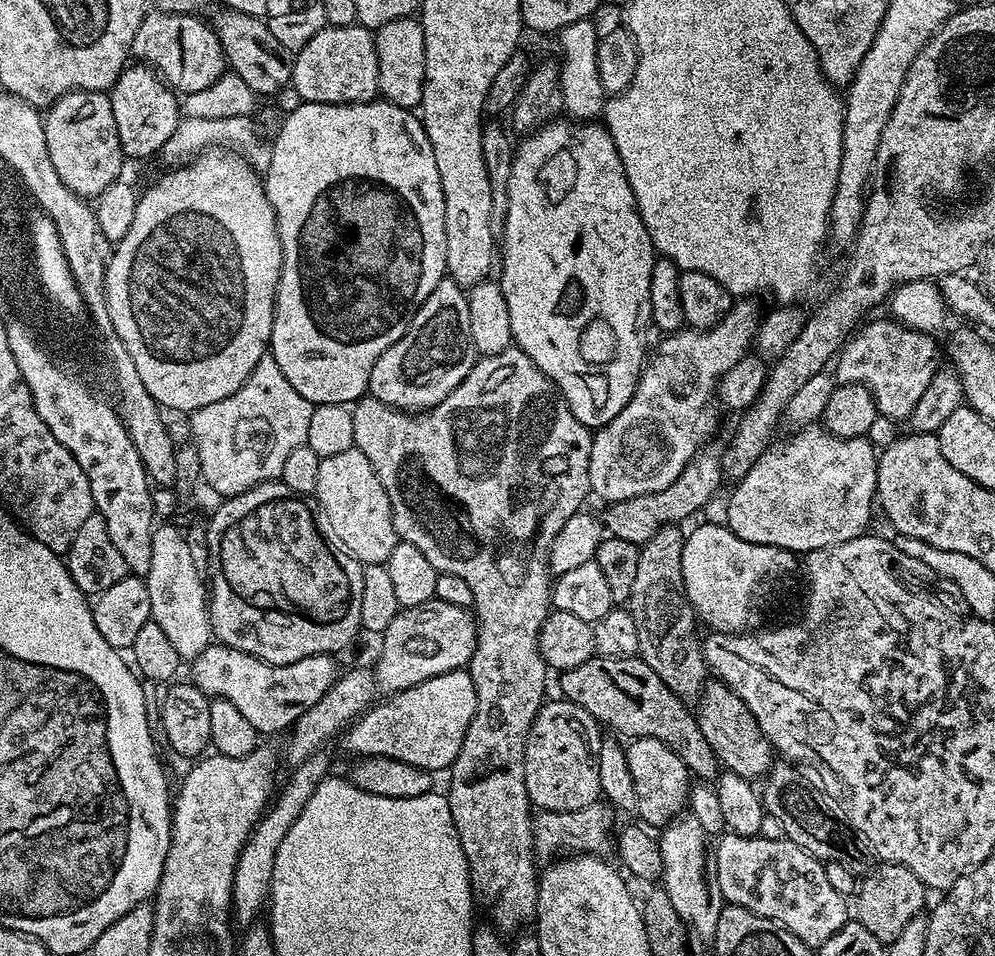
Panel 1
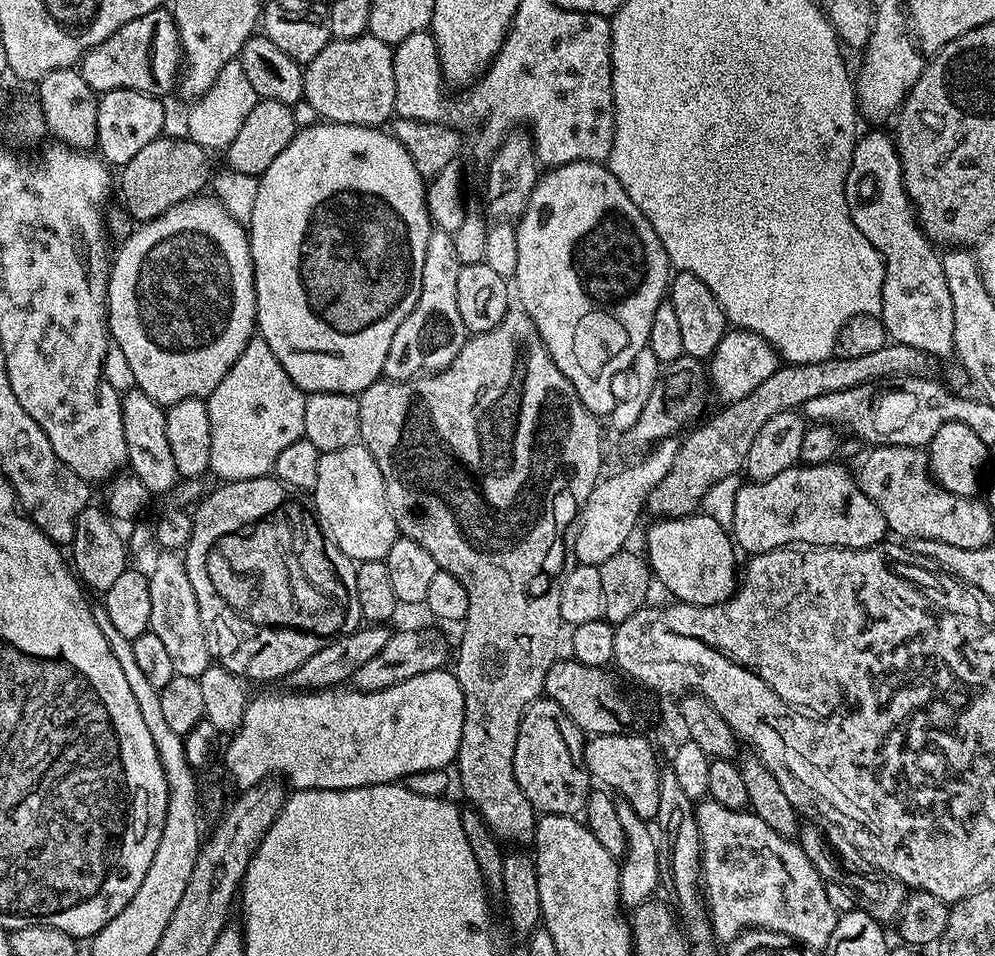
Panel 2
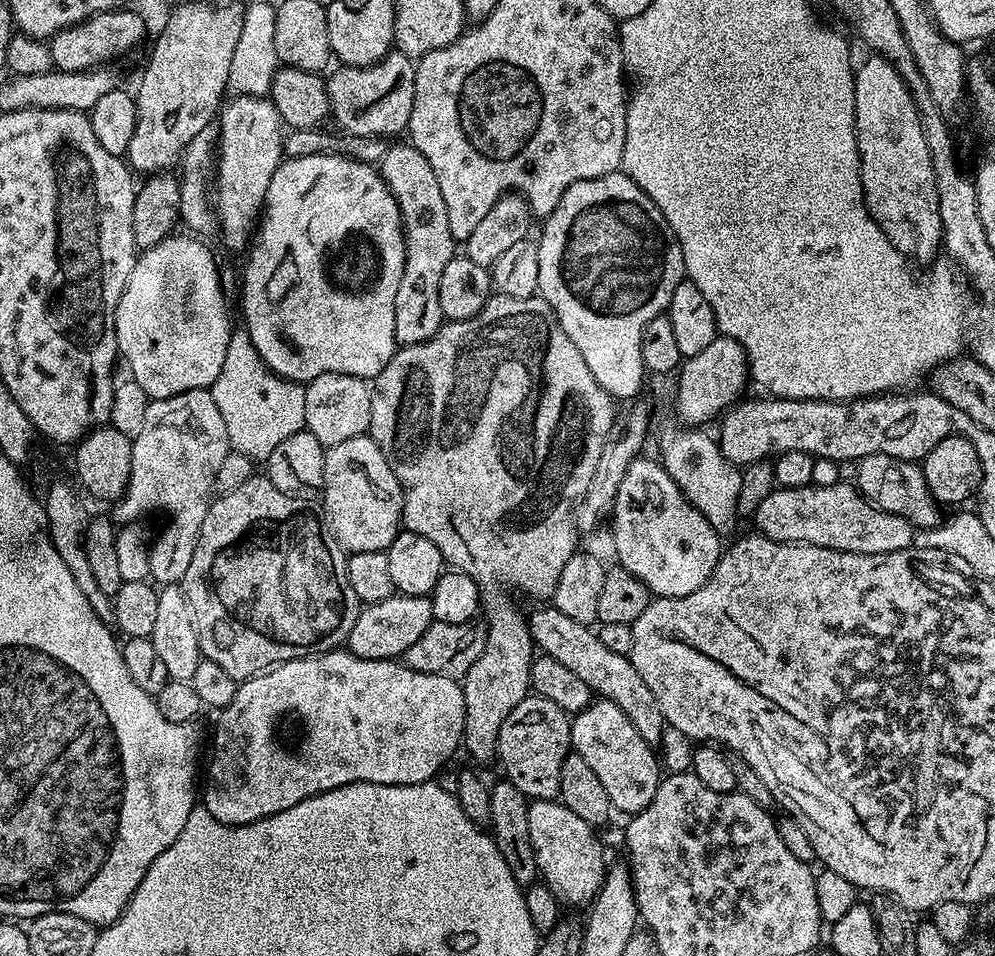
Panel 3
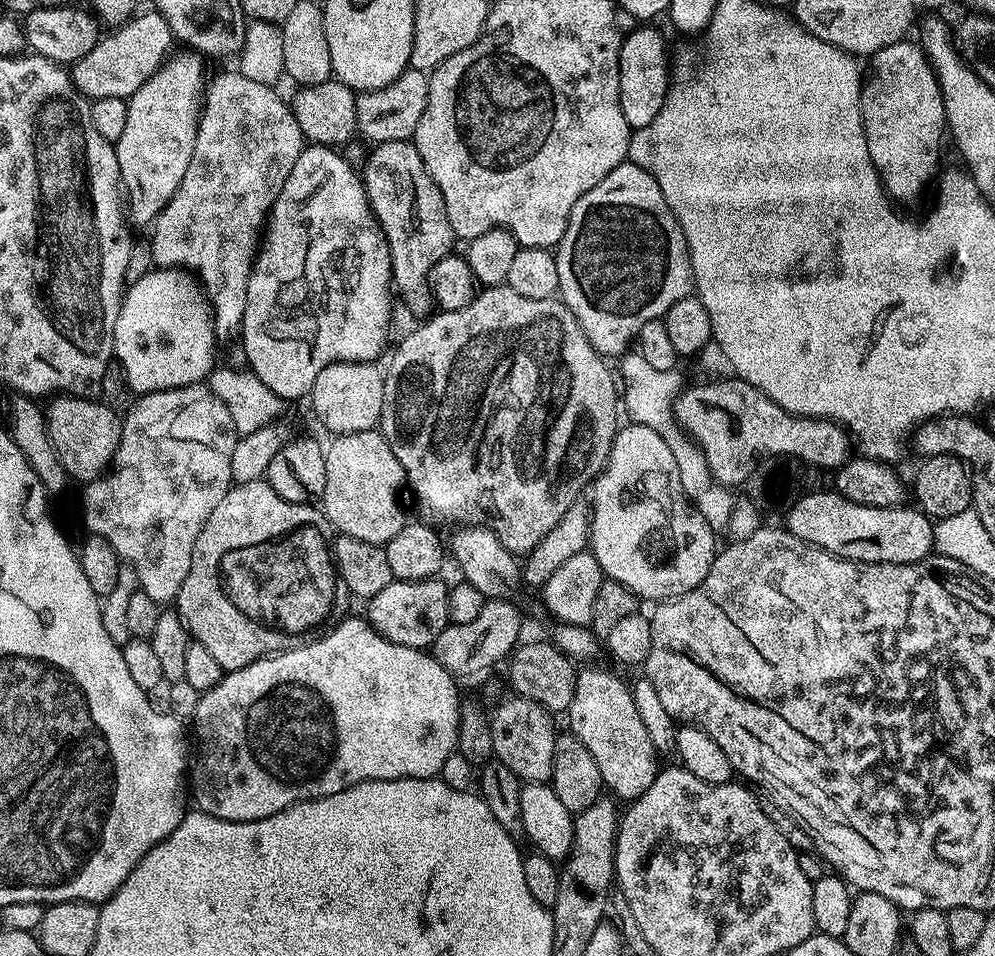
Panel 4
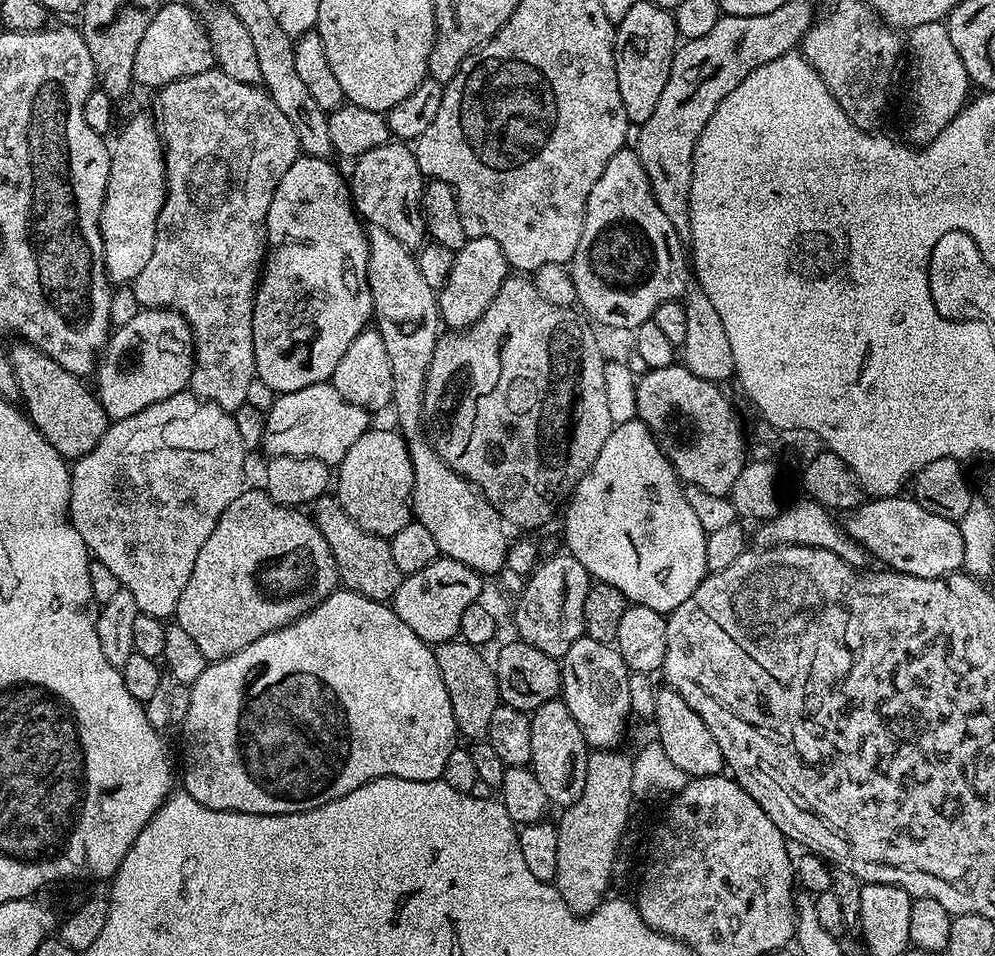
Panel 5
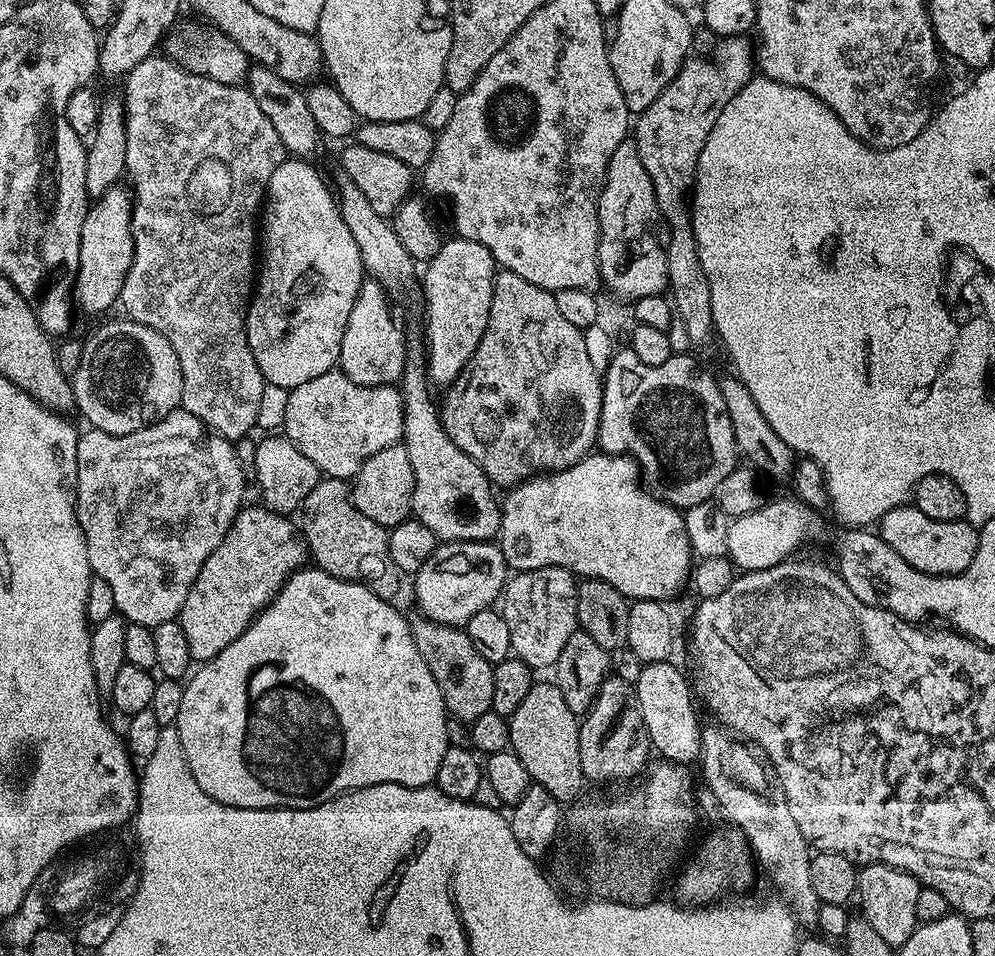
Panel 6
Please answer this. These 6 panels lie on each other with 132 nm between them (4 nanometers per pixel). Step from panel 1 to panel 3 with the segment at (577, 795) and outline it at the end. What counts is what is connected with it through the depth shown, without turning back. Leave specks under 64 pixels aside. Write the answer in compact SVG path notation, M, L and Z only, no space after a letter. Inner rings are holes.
M529 694L498 730L496 754L498 764L504 767L503 775L529 801L555 800L560 794L562 762L572 751L572 722L569 713L563 712L550 698Z

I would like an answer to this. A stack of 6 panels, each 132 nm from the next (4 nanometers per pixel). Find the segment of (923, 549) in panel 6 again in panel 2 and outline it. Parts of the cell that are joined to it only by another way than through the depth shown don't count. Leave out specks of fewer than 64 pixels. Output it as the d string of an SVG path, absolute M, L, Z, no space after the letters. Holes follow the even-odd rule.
M840 462L800 464L766 481L741 483L730 532L744 554L769 552L789 544L874 548L889 535L882 510L874 506L860 489L859 479L853 473L851 476Z

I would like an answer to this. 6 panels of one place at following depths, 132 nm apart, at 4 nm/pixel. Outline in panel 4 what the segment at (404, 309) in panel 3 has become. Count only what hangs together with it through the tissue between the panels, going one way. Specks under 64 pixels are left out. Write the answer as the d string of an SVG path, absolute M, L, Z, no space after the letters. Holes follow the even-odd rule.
M406 140L386 142L375 145L371 150L373 152L369 154L364 168L362 167L362 179L368 195L368 205L371 206L372 213L376 215L376 220L380 223L380 229L384 231L384 237L388 243L392 259L392 282L395 291L399 295L401 292L408 299L406 307L413 317L424 318L434 308L432 291L428 289L430 270L434 270L434 266L453 251L454 237L450 218L446 218L446 206L442 202L442 194L434 178L430 178L415 143Z

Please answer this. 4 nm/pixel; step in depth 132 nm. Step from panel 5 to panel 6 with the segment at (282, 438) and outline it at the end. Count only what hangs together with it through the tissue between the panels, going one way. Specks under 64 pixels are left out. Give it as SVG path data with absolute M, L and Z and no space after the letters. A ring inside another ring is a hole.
M333 370L326 374L318 374L318 378L310 378L310 382L302 382L302 386L291 389L286 402L286 418L282 429L288 437L314 466L318 466L325 477L334 480L351 481L362 470L362 466L378 450L386 450L386 446L394 446L404 439L404 399L399 387L383 384L382 386L358 386L346 374Z

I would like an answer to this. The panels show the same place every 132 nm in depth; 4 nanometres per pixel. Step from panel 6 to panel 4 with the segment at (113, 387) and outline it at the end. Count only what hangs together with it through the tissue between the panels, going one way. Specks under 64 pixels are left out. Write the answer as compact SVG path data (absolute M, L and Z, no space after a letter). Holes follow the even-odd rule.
M165 268L151 270L136 284L127 287L121 301L120 313L114 322L115 359L124 367L124 376L136 394L185 388L207 381L216 360L216 328L212 325L212 310L204 289L195 275L183 270Z

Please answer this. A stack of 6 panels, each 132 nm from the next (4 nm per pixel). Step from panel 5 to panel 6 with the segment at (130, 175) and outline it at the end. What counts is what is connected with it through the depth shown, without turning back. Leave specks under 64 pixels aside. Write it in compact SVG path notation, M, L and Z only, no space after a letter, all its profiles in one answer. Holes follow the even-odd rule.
M127 187L111 188L91 205L86 214L86 222L82 222L82 242L80 243L80 268L76 271L76 287L74 300L84 312L104 312L111 304L120 299L120 291L126 282L126 274L134 258L134 234L132 233L132 201L133 193Z

